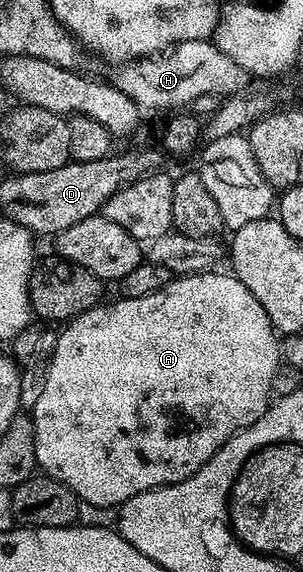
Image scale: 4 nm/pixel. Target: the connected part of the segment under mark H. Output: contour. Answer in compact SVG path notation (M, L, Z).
M210 40L179 42L177 46L172 46L163 53L152 54L148 58L138 58L134 62L121 63L115 70L118 71L115 72L114 78L112 77L112 84L120 88L120 92L124 92L124 96L131 98L143 111L178 112L189 107L200 96L212 96L213 94L229 96L243 93L249 87L246 85L252 82L251 75L247 74L244 68L240 68L236 60L224 56L224 52L220 52L218 46Z

